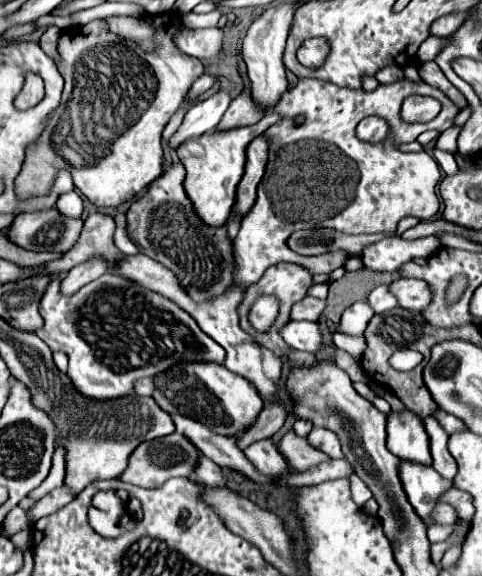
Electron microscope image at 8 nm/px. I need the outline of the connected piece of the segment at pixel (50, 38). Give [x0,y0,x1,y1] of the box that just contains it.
[39,25,62,63]

